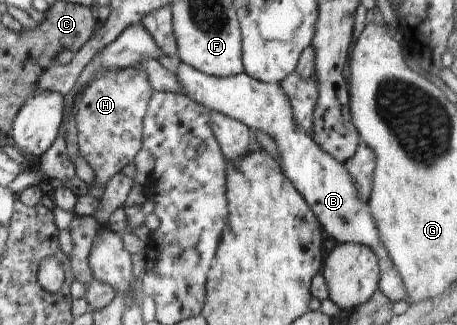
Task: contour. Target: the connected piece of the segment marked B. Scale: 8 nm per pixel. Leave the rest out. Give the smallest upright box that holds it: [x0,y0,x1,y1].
[174,61,407,303]

